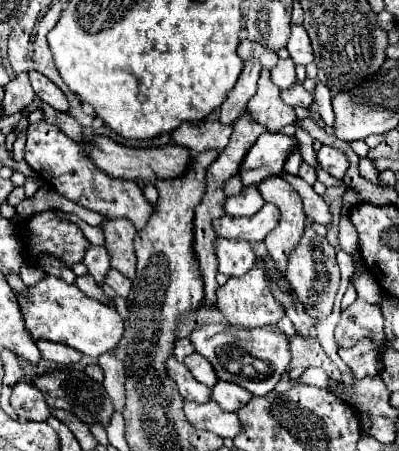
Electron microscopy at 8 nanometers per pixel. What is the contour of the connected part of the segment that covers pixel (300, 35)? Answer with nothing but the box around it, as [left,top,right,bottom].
[287,27,313,65]

